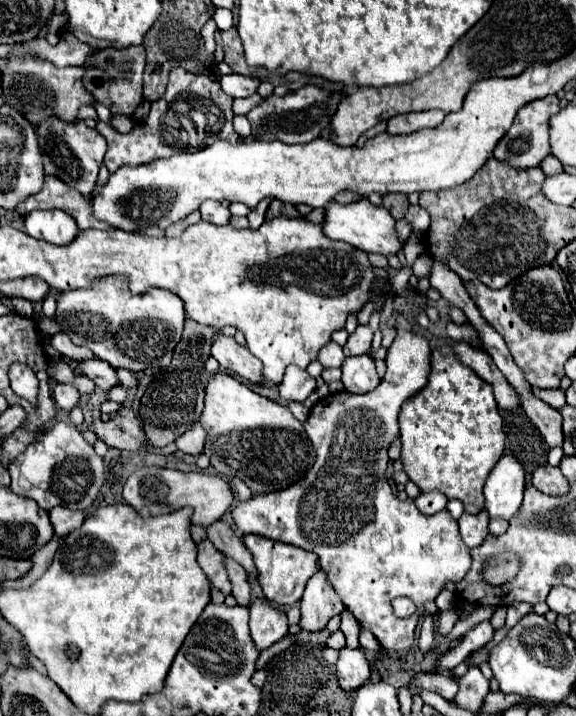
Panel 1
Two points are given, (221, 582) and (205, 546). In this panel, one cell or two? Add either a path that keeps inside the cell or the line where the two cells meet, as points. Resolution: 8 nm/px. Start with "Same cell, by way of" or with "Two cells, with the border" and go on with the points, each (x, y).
Same cell, by way of (222, 575)

